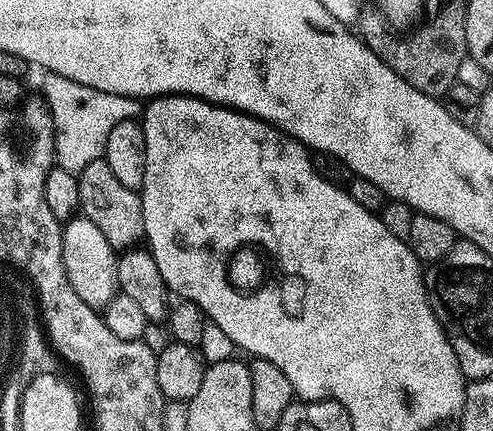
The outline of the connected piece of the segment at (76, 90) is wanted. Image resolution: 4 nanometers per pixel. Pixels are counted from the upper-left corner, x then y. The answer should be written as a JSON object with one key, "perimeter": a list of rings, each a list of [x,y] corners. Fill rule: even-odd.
{"perimeter":[[[52,72],[46,73],[42,78],[41,96],[47,109],[51,111],[55,127],[55,164],[61,170],[76,174],[85,170],[89,162],[102,157],[113,126],[117,126],[117,122],[122,120],[134,120],[140,115],[141,104],[136,97],[97,90],[93,86],[81,86],[81,82],[61,78],[61,74]]]}

